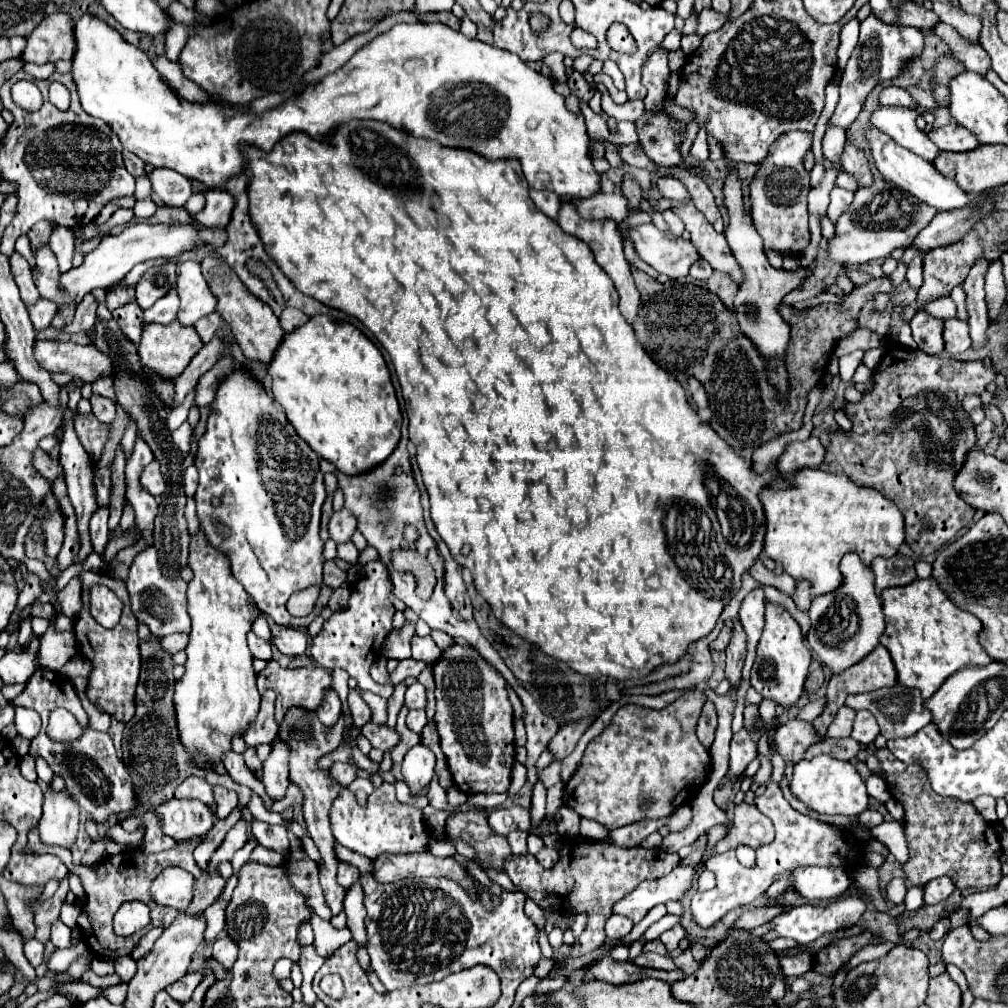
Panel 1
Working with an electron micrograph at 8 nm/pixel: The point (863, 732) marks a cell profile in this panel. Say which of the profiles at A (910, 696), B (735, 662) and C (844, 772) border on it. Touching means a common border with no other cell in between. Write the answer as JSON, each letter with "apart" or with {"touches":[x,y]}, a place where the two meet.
{"A":{"touches":[873,717]},"B":"apart","C":"apart"}

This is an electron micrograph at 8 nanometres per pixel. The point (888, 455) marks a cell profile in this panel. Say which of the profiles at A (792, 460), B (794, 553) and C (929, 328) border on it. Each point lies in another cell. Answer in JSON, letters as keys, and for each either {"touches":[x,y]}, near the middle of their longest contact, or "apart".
{"A":{"touches":[824,458]},"B":{"touches":[874,490]},"C":{"touches":[926,353]}}

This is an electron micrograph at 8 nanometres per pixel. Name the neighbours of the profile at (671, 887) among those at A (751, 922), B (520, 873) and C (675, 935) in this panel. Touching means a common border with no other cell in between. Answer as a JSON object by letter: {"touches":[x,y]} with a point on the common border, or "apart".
{"A":"apart","B":{"touches":[639,884]},"C":"apart"}

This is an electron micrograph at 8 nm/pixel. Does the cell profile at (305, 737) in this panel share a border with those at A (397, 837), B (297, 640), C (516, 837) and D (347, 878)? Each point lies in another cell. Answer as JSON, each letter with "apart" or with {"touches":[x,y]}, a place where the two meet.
{"A":{"touches":[329,816]},"B":"apart","C":"apart","D":{"touches":[336,878]}}

